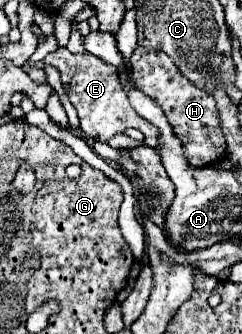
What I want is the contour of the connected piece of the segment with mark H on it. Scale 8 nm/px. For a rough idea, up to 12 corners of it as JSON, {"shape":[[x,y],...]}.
{"shape":[[136,48],[132,78],[164,110],[192,166],[226,156],[216,100],[162,50]]}

